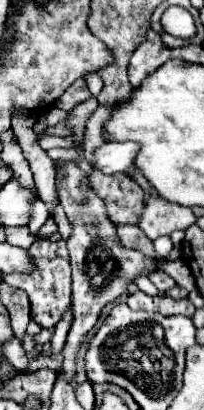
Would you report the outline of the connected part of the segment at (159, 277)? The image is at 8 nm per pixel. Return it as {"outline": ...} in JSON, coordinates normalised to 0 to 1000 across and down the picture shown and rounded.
{"outline":[[[755,661],[755,666],[725,671],[725,680],[775,700],[775,710],[814,710],[814,705],[863,695],[863,685],[833,671],[814,671],[804,661]]]}

